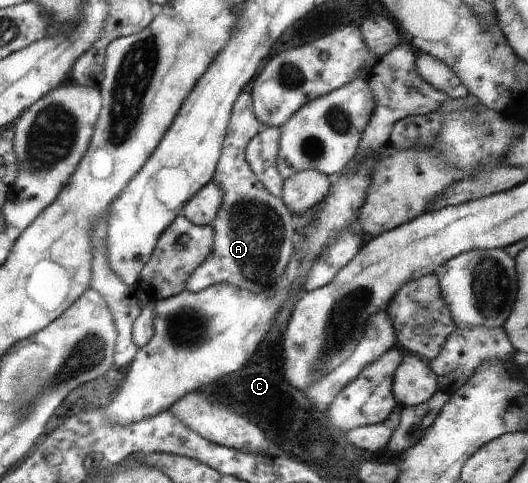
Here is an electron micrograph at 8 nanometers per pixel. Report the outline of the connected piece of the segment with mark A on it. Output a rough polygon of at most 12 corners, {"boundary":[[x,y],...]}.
{"boundary":[[235,100],[214,178],[212,252],[186,281],[260,292],[285,273],[302,221],[253,173],[262,125]]}

